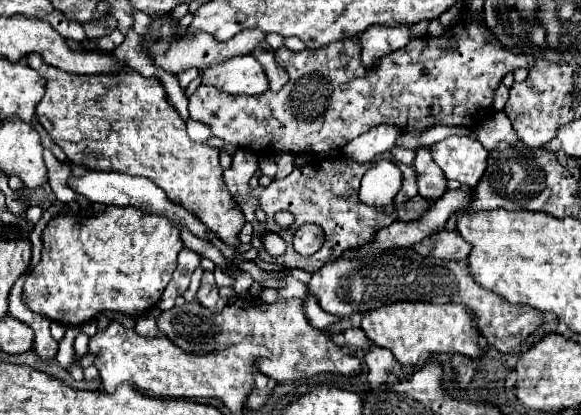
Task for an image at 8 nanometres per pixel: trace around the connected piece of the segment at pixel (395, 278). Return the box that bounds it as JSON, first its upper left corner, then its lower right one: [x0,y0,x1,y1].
[307,248,543,352]

